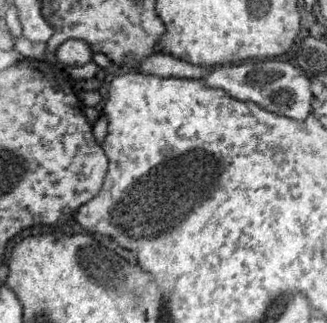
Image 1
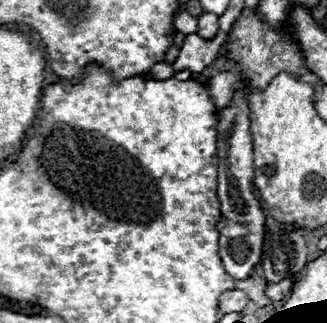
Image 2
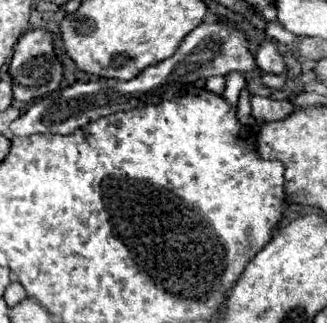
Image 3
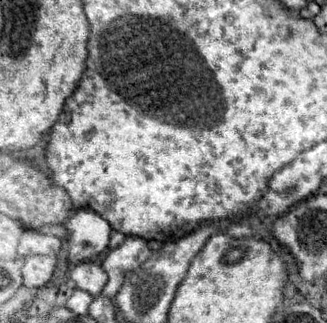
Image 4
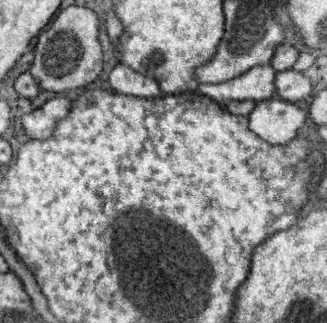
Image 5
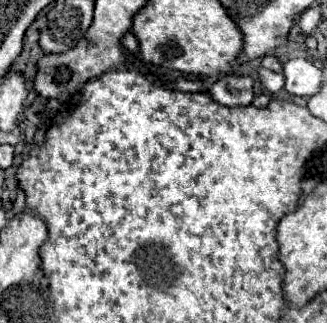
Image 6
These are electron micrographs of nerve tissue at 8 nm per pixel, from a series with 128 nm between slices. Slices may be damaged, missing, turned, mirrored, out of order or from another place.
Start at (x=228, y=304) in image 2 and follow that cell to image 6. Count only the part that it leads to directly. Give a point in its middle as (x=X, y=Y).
(x=4, y=154)

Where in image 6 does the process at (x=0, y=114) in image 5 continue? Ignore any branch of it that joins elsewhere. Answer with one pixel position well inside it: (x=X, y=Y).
(x=4, y=105)

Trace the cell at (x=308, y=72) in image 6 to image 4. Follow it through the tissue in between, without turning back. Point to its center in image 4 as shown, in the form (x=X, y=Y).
(x=88, y=277)

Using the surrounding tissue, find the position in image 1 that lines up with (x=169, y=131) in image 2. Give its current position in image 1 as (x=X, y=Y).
(x=151, y=123)

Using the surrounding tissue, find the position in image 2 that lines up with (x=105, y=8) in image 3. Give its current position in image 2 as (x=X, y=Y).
(x=321, y=156)

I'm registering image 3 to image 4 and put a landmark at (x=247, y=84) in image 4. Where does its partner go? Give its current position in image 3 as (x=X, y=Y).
(x=84, y=223)

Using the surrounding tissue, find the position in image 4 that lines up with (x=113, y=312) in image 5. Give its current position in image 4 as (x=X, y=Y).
(x=188, y=6)

